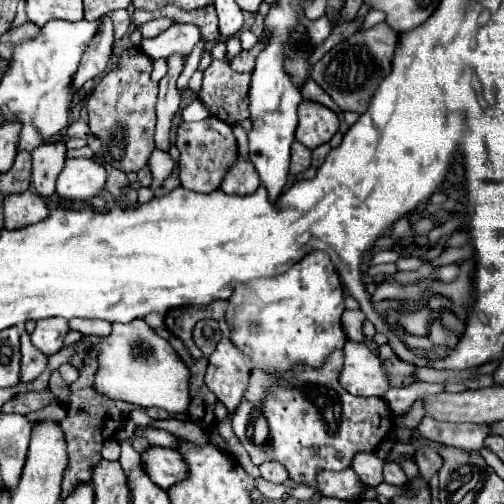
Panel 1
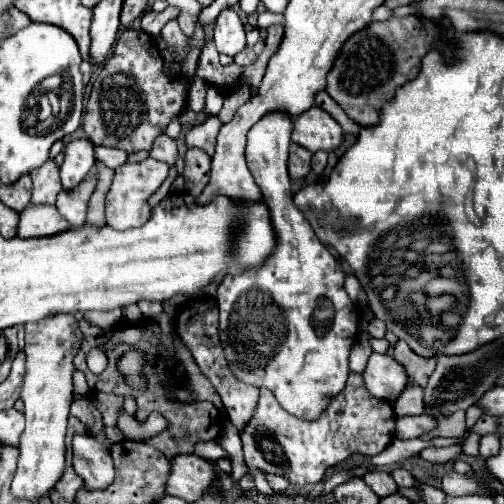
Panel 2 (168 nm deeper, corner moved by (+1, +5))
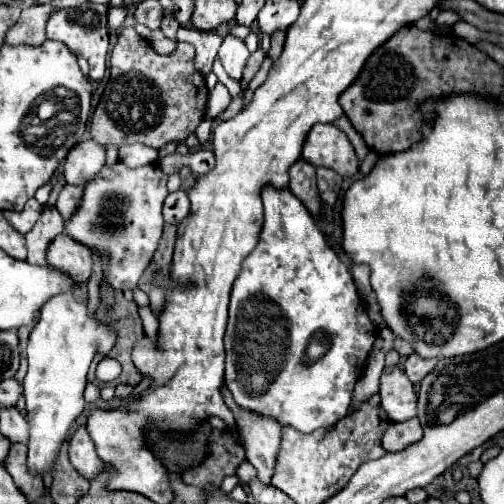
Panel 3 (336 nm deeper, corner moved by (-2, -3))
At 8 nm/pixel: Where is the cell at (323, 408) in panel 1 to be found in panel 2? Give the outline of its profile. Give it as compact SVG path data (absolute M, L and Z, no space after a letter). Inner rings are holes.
M349 372L347 384L339 392L339 396L333 396L333 400L329 400L327 408L321 412L321 416L311 422L291 416L279 406L273 392L269 392L267 388L259 388L257 408L251 420L241 430L245 464L249 468L261 468L265 472L285 476L289 482L299 486L321 482L329 466L341 464L355 452L369 456L383 452L393 438L395 438L393 406L387 400L377 400L369 396L369 392L365 392L361 374L355 372ZM263 438L271 438L275 444L279 444L281 452L265 456L265 452L261 450Z

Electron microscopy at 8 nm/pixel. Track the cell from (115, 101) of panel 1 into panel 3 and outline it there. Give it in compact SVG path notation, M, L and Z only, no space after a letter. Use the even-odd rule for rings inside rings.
M122 28L110 54L110 80L90 120L90 136L100 144L148 144L150 148L162 148L172 140L186 140L206 116L208 88L200 70L194 66L192 44L178 42L176 50L168 56L156 54L150 44L136 34L134 28Z

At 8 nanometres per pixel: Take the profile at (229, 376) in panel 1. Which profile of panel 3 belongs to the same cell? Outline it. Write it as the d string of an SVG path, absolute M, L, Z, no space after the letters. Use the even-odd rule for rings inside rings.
M224 388L222 394L238 422L242 442L246 448L246 460L256 468L258 480L262 484L270 484L280 450L280 436L282 436L280 426L274 420L264 420L264 416L252 416L250 412L240 412L232 396L228 396L228 388Z

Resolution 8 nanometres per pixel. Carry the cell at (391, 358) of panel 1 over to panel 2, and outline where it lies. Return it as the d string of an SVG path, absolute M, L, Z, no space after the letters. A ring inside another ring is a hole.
M399 340L393 348L393 358L397 358L401 362L401 366L407 370L407 376L411 382L419 384L421 388L425 388L431 372L437 366L437 358L421 358L417 356L403 340Z

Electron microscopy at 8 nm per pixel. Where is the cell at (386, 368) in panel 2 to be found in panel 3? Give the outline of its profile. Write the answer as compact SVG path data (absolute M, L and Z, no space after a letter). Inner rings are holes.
M398 368L384 370L380 380L380 398L382 410L392 422L404 422L418 414L418 394L408 376Z

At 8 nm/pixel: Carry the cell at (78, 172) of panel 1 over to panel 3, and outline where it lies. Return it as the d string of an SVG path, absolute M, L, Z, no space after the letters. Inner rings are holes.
M96 140L78 142L64 160L64 178L68 184L84 186L106 162L106 150Z

